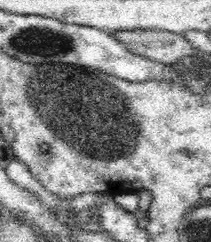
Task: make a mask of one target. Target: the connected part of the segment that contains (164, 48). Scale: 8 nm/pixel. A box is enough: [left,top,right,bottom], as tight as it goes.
[113,29,195,65]

